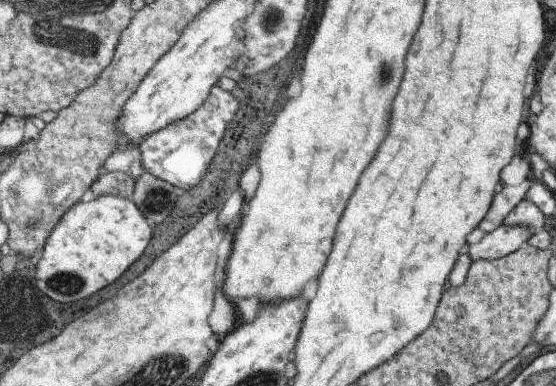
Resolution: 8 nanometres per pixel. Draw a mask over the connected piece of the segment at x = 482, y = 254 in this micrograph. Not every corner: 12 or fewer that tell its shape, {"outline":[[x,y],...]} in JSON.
{"outline":[[505,222],[467,246],[471,262],[499,260],[529,244],[529,226]]}

